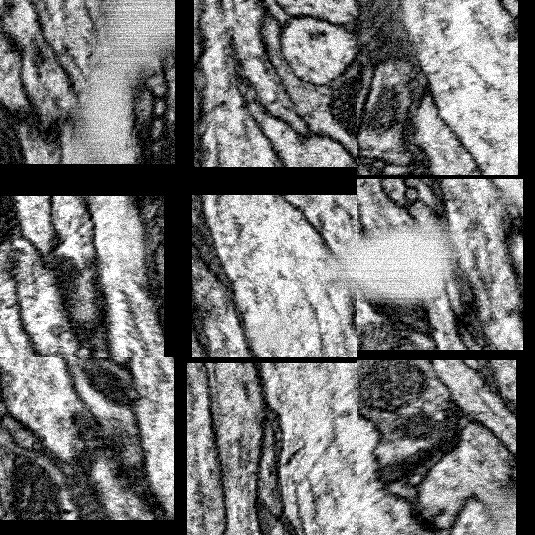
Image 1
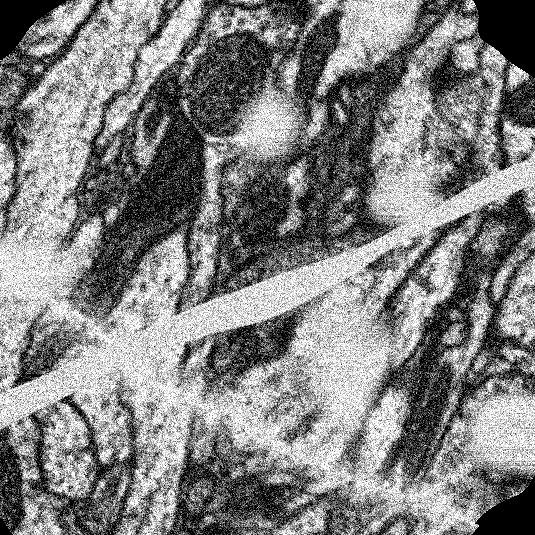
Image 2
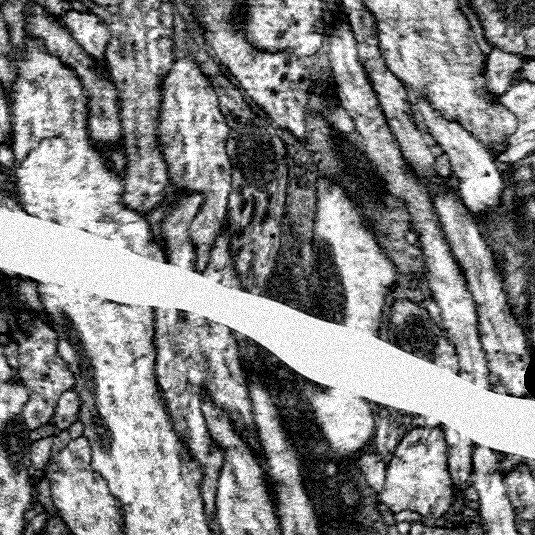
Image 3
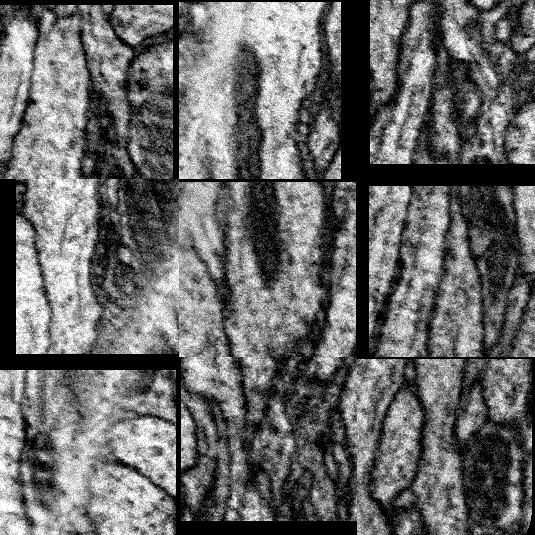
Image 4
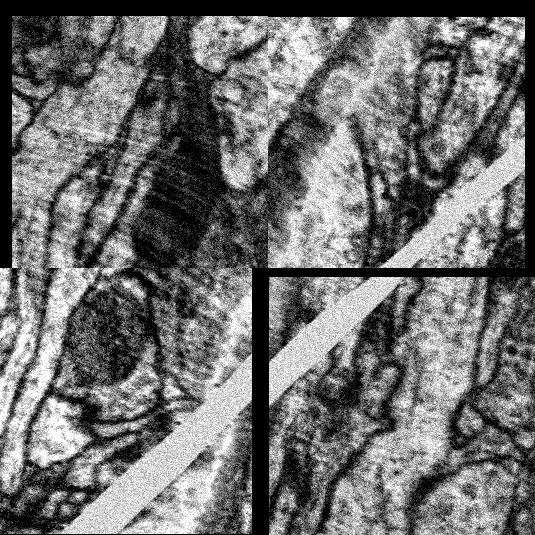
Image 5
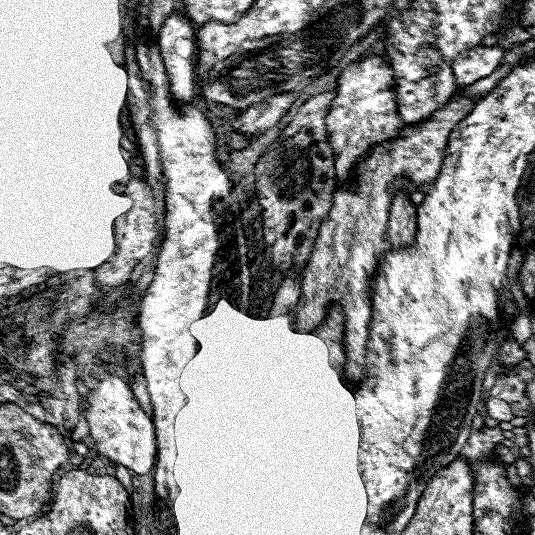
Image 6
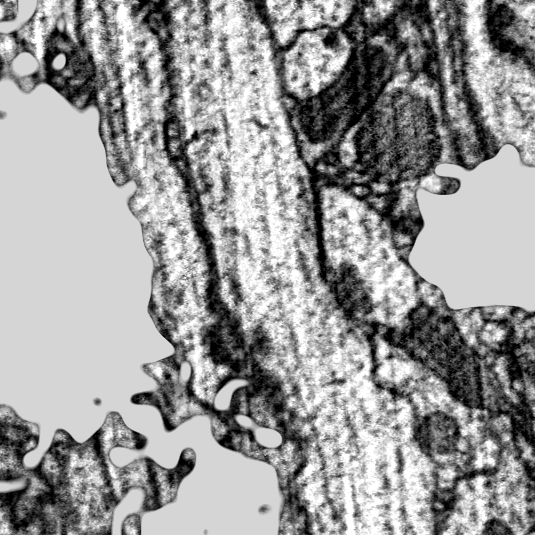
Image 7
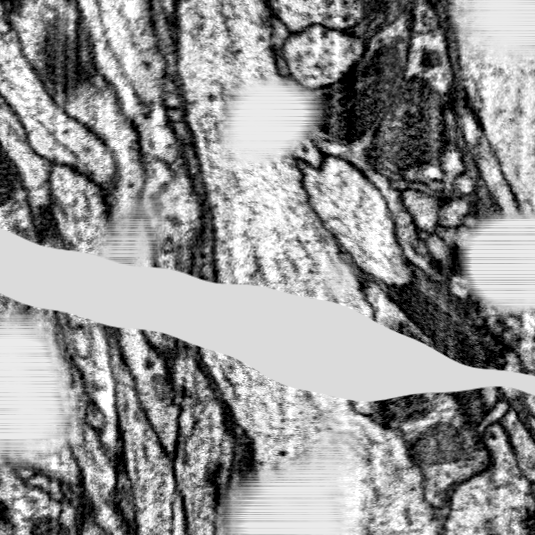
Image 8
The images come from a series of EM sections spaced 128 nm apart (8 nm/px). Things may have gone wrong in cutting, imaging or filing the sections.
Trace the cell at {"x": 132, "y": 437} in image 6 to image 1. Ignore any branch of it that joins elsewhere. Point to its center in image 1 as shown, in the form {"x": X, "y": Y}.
{"x": 478, "y": 468}

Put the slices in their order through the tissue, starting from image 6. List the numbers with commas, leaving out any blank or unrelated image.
6, 3, 5, 2, 4, 1, 8, 7

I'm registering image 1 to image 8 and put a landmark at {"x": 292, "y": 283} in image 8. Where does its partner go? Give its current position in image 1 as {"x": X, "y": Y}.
{"x": 307, "y": 345}

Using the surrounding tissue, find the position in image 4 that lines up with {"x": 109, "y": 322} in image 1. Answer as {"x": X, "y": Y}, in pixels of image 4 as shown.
{"x": 440, "y": 284}

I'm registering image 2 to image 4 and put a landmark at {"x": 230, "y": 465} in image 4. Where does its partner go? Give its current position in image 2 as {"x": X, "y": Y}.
{"x": 148, "y": 464}

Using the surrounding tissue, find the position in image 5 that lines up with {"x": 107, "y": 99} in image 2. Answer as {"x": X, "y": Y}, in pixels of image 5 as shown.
{"x": 53, "y": 232}

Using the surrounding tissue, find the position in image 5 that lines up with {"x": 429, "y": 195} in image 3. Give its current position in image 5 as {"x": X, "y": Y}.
{"x": 121, "y": 202}

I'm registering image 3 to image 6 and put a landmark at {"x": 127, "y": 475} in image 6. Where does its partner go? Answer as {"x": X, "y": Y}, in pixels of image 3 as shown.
{"x": 406, "y": 516}

